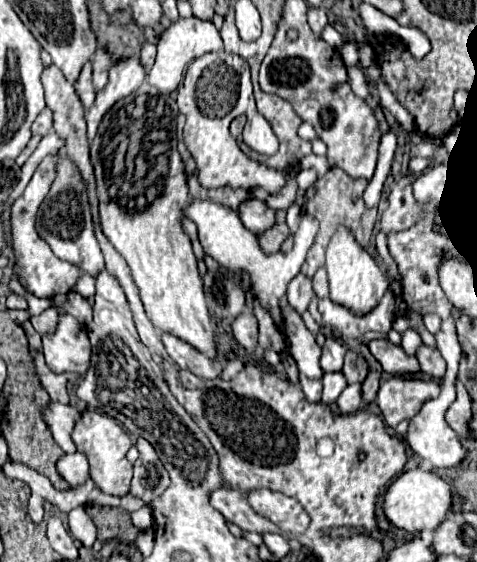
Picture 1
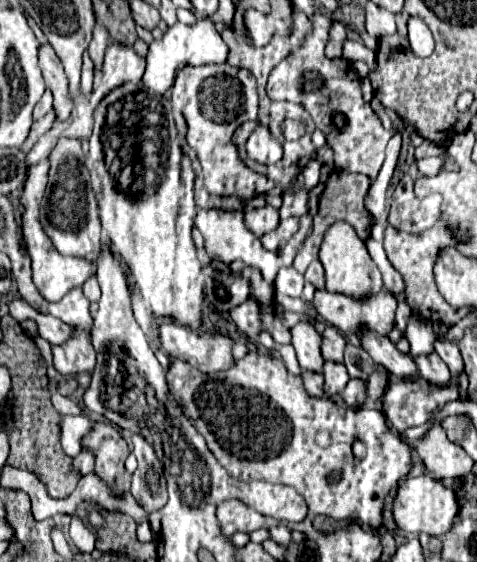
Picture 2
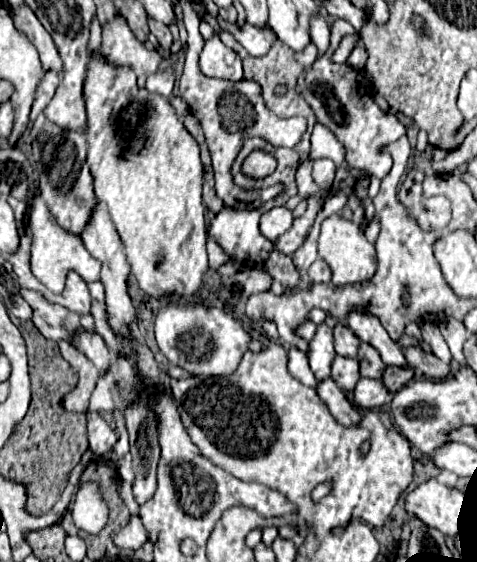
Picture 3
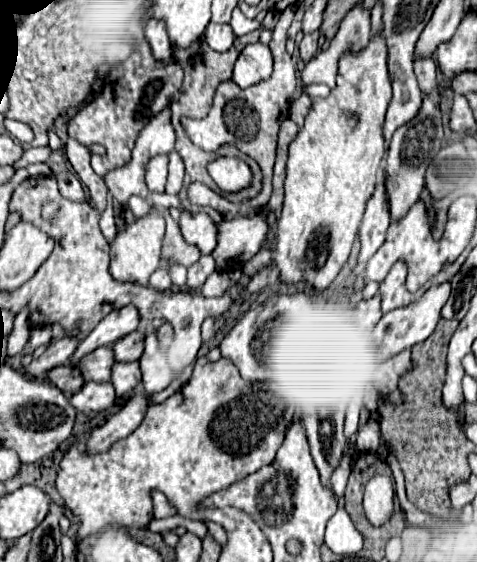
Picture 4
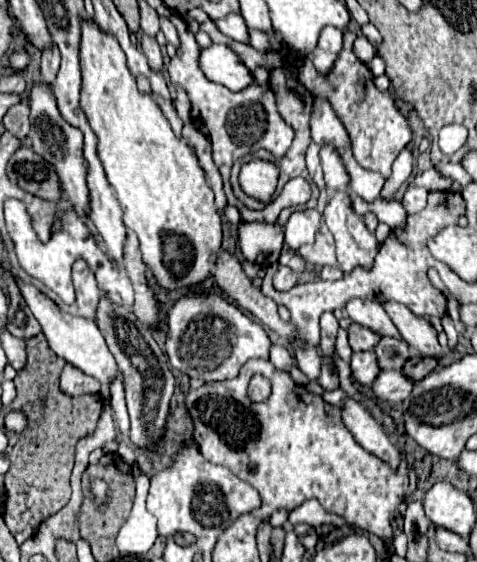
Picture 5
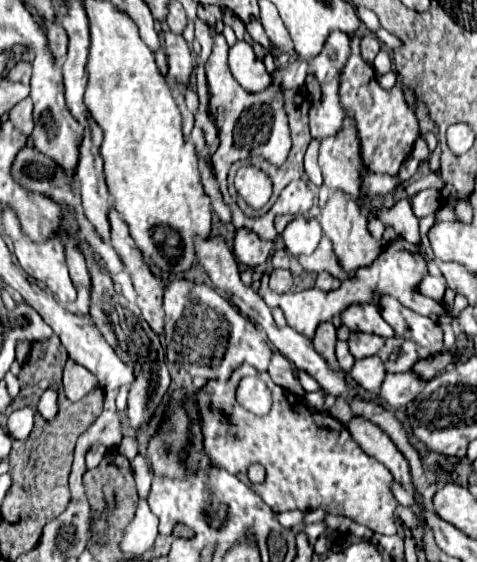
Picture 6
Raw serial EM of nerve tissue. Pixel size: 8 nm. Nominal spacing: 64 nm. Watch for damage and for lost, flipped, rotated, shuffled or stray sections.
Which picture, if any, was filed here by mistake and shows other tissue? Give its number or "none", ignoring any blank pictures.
none

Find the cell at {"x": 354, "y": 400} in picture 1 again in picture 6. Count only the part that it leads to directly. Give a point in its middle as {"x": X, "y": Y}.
{"x": 401, "y": 390}

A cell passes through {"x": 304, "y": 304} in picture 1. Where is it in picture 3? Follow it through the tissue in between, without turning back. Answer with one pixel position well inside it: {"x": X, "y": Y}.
{"x": 281, "y": 267}

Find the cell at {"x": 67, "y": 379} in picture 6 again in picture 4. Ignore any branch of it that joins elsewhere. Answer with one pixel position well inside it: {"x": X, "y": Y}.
{"x": 384, "y": 378}

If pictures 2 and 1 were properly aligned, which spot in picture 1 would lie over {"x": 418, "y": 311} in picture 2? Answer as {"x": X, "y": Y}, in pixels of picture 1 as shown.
{"x": 416, "y": 304}

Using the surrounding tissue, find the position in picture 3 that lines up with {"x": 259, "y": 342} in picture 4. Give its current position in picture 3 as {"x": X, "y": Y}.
{"x": 215, "y": 340}

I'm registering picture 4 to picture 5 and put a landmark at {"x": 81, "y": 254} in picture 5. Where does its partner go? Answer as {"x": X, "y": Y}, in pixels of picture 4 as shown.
{"x": 398, "y": 248}

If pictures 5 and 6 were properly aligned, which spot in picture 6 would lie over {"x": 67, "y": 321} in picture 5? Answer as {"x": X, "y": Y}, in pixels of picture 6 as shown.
{"x": 69, "y": 319}

